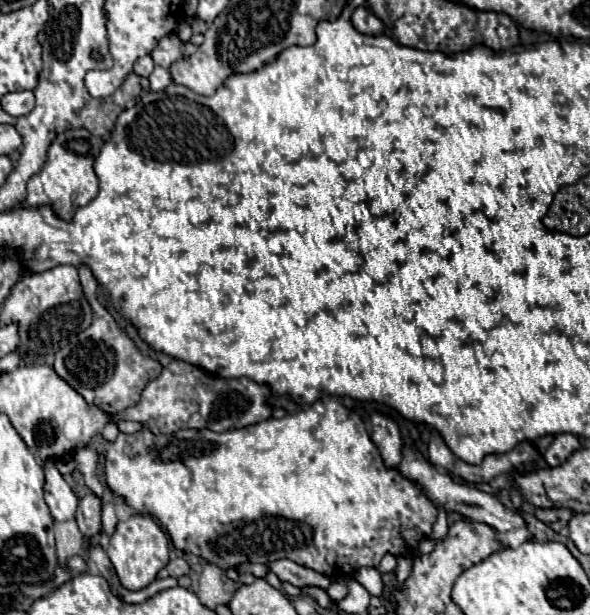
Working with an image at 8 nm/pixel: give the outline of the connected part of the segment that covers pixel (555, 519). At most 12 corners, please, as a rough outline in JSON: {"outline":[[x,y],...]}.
{"outline":[[537,509],[537,519],[553,531],[567,527],[571,509]]}

